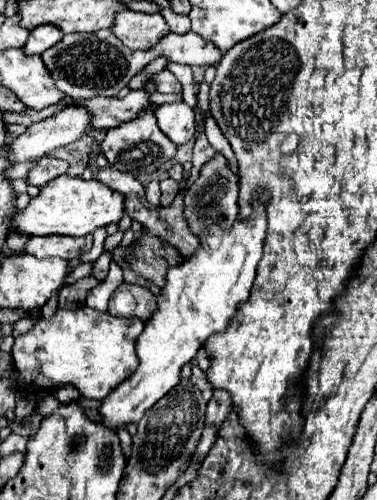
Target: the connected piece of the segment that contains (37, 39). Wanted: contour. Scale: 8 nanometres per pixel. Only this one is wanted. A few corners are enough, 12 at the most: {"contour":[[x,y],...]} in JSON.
{"contour":[[40,26],[30,32],[24,46],[28,54],[40,54],[62,40],[60,28]]}

